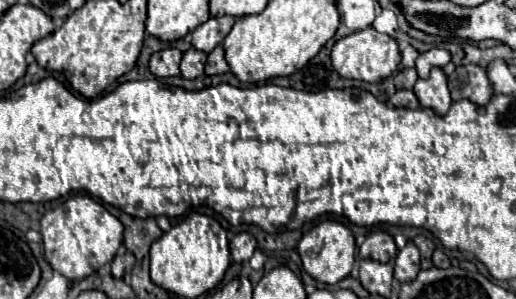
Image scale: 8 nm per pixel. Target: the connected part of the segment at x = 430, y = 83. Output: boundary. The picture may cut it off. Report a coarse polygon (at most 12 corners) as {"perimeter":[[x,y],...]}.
{"perimeter":[[432,68],[430,78],[416,80],[422,108],[444,116],[452,104],[446,76]]}

